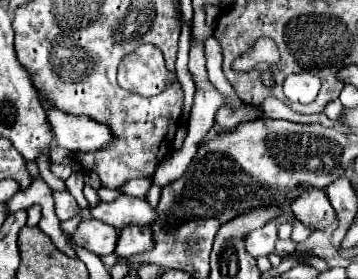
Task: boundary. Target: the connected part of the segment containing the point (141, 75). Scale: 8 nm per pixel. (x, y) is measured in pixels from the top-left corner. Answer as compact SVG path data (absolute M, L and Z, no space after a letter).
M143 44L135 52L127 54L119 64L117 82L137 94L155 96L165 90L171 82L177 80L177 74L171 74L165 68L161 50L153 44Z

